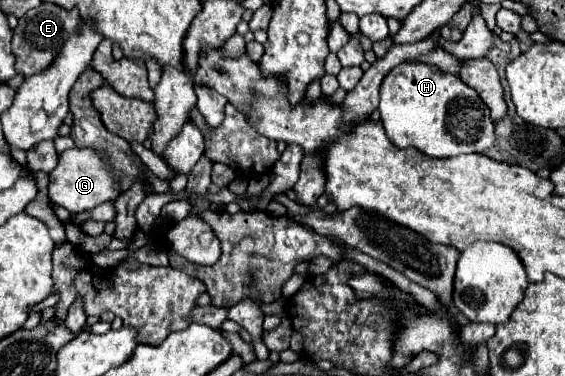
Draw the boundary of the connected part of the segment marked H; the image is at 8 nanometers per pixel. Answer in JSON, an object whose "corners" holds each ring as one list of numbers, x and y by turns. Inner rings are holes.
{"corners":[[404,63,386,75,380,91,380,121,396,147,414,147,438,159,460,153,484,153,496,143,494,121,480,95,460,77,428,63]]}

